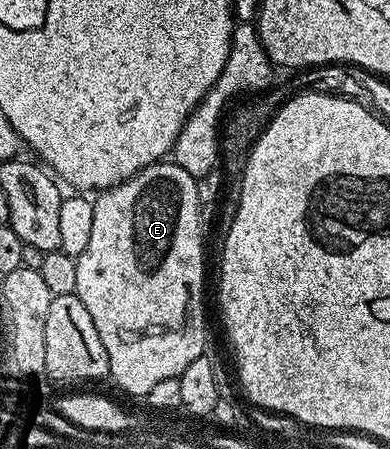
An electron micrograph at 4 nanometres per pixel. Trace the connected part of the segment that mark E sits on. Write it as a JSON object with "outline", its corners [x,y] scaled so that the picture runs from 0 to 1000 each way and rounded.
{"outline":[[[403,361],[379,365],[359,383],[344,385],[336,396],[290,419],[264,421],[256,439],[236,445],[241,459],[241,497],[231,512],[231,539],[221,557],[195,572],[200,592],[200,628],[192,657],[221,682],[231,708],[241,708],[241,728],[251,733],[251,753],[262,753],[262,771],[272,771],[277,800],[277,837],[328,882],[369,886],[377,873],[405,851],[462,840],[467,824],[497,806],[497,797],[526,791],[523,775],[523,512],[526,501],[510,486],[505,394],[477,388],[467,370],[446,361]]]}

